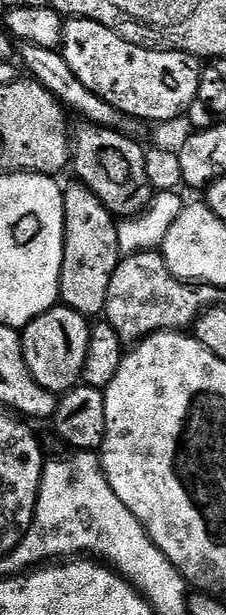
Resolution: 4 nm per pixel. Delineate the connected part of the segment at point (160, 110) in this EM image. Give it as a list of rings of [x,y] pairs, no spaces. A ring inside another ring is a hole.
[[[66,19],[59,51],[87,90],[138,122],[173,120],[183,115],[203,88],[198,57],[128,44],[122,36],[94,20]]]

